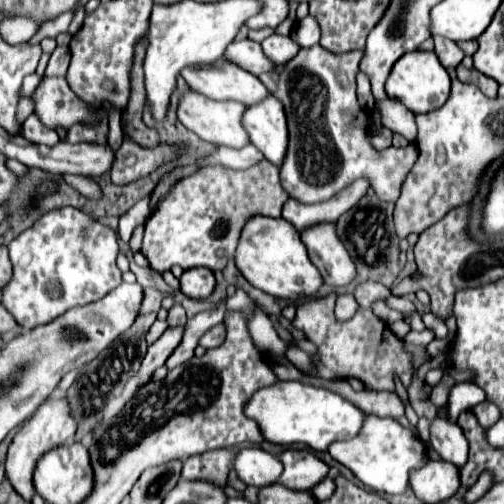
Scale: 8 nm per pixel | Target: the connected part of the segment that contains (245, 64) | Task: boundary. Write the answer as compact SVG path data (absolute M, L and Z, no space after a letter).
M253 40L231 42L223 56L255 76L259 76L263 72L271 72L271 68L275 68L275 64L271 64L271 60L267 60L267 56L263 54L261 44L257 44Z

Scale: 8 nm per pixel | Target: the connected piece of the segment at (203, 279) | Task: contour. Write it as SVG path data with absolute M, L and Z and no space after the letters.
M189 268L183 272L179 282L181 282L179 286L181 292L195 300L209 298L215 290L215 274L207 268Z

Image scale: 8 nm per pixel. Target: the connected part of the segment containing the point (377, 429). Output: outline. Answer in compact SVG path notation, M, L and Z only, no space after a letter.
M373 414L365 416L367 420L363 420L363 432L359 432L355 440L335 442L327 452L347 466L365 486L385 494L403 494L409 486L409 472L413 468L421 468L427 460L425 444L393 418L379 418Z

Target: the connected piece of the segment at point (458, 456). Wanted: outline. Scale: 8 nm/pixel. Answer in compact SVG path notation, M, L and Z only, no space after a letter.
M443 406L437 412L435 420L429 426L429 432L431 432L429 444L443 460L455 464L457 468L461 468L467 462L467 450L469 450L467 438L459 428L459 424L449 420L447 406Z

